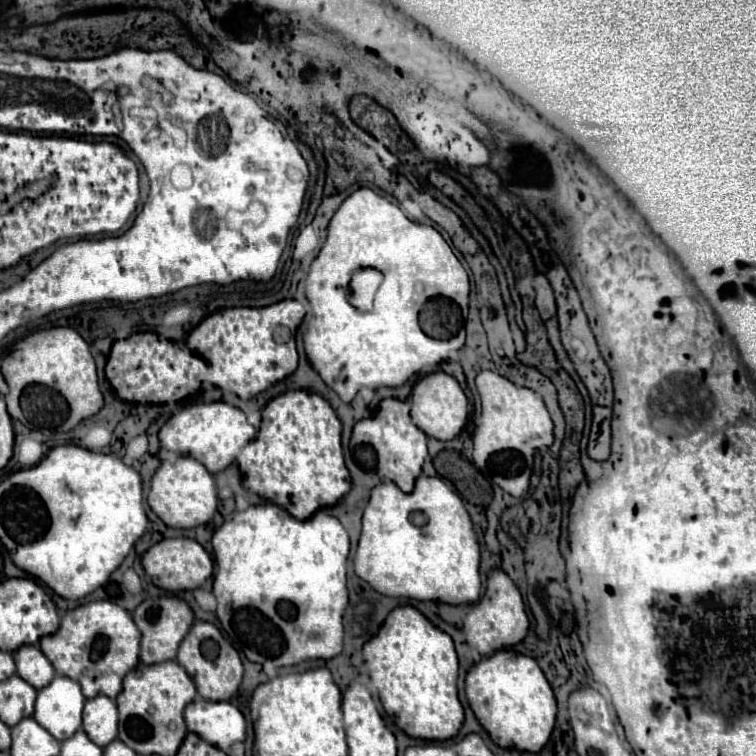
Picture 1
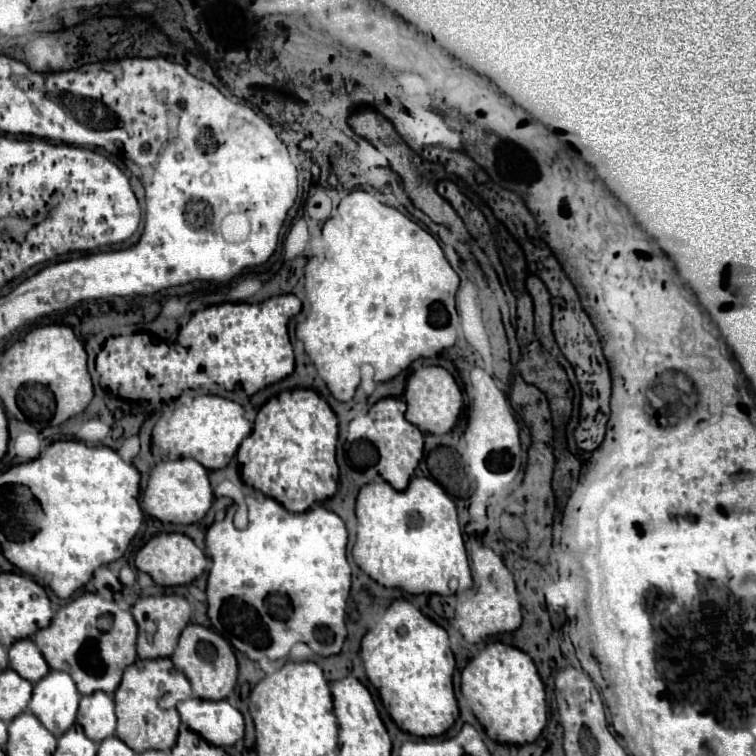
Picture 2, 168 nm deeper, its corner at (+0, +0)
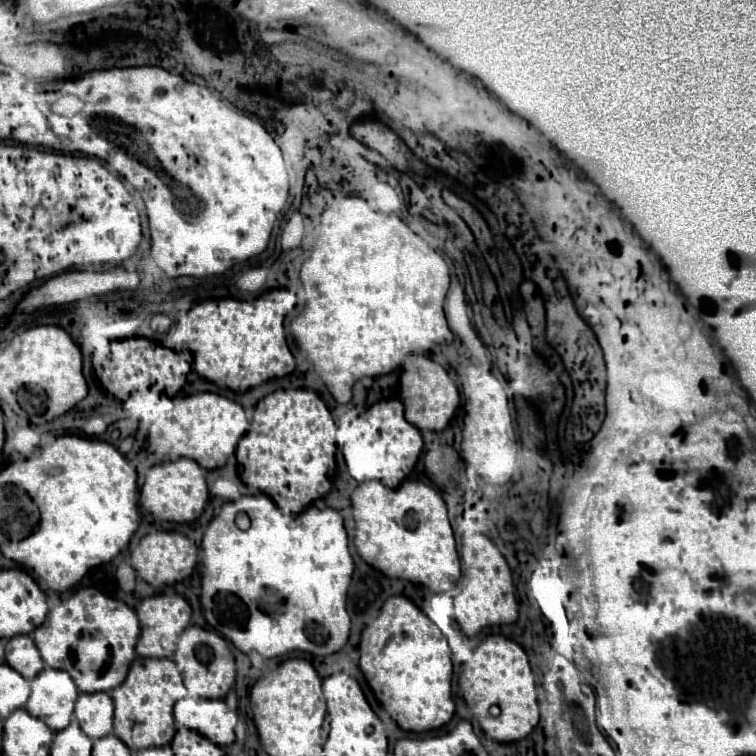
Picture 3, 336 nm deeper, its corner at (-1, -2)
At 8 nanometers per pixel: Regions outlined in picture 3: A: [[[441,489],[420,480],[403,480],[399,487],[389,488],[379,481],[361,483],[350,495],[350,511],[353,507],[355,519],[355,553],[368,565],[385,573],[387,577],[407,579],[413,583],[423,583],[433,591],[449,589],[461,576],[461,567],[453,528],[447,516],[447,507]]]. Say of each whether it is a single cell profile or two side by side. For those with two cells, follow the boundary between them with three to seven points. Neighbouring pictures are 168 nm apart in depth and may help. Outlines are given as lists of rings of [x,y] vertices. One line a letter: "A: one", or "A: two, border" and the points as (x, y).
A: one

